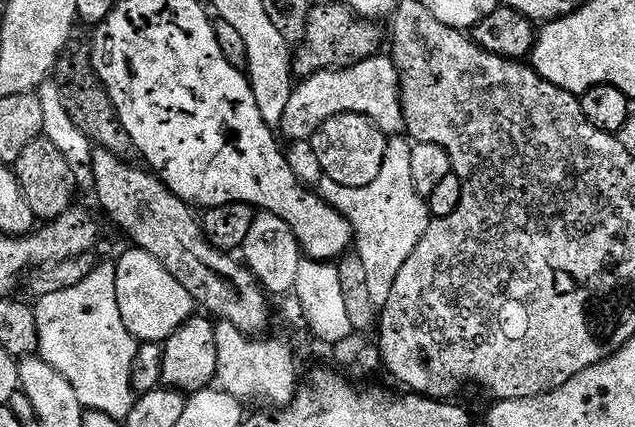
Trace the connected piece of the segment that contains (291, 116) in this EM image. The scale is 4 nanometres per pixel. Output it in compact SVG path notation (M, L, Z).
M390 55L370 56L365 62L357 62L348 68L318 72L300 79L292 87L289 103L285 106L285 118L281 118L278 131L287 142L307 142L329 118L337 114L357 114L374 122L388 138L395 138L404 131L403 103L399 93L399 71Z

